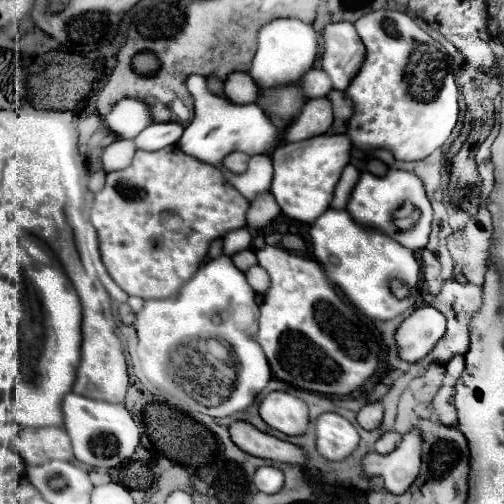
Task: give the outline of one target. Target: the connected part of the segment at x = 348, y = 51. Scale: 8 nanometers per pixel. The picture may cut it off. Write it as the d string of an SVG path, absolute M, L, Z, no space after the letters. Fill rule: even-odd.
M351 22L325 26L323 40L323 70L331 76L335 90L347 90L365 60L365 46Z

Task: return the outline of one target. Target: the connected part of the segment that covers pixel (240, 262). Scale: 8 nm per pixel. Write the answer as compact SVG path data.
M241 250L241 252L233 254L231 260L233 260L233 264L235 264L241 272L245 272L247 268L251 268L251 266L257 264L257 260L255 260L255 252L253 252L253 250Z

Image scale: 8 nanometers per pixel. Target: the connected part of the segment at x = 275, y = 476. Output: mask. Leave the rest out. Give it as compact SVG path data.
M263 466L255 472L255 486L265 494L275 494L283 488L283 472L275 466Z

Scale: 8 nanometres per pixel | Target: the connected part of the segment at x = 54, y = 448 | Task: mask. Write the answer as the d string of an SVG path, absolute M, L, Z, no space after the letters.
M23 428L13 438L15 450L27 464L45 464L47 460L73 460L71 438L65 428Z

